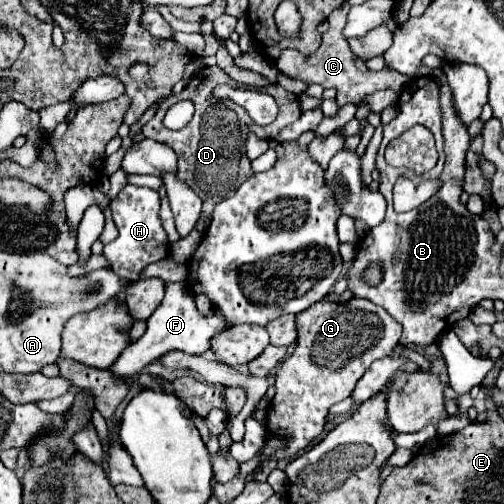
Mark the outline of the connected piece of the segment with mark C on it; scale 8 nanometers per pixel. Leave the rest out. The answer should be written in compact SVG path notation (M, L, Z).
M347 2L331 12L331 28L323 34L323 42L313 56L305 58L299 50L291 50L291 48L283 50L281 58L277 60L279 72L283 72L291 78L299 78L307 84L321 84L323 88L337 88L335 100L337 100L339 107L348 103L359 104L367 94L377 92L377 90L387 90L389 88L389 90L401 92L405 88L405 84L409 82L409 76L403 76L403 74L399 74L395 70L389 70L389 68L373 72L365 66L365 62L361 58L357 58L351 52L351 48L349 48L349 44L343 36L343 28L347 24L347 12L349 12Z

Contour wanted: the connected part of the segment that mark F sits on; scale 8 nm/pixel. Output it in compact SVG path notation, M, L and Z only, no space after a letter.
M165 282L165 298L161 304L155 308L155 312L147 320L147 330L145 334L129 344L121 358L109 368L113 374L121 374L123 378L133 378L135 374L141 372L143 366L155 362L161 354L167 354L169 350L185 350L189 354L203 354L211 350L211 340L225 332L229 328L225 316L221 314L219 308L211 308L209 314L201 314L195 304L195 294L189 290L187 282Z

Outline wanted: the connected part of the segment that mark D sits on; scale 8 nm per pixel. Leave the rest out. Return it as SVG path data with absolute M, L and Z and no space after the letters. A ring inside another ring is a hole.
M199 70L189 80L189 86L179 96L169 96L165 102L161 102L155 116L147 124L143 124L143 128L141 128L141 132L147 138L163 142L163 144L167 144L169 148L175 150L175 154L179 158L177 160L179 162L179 178L185 184L189 184L193 188L193 192L203 200L201 218L199 218L199 222L195 226L199 232L205 232L205 224L211 218L213 206L217 202L221 202L227 194L233 194L241 186L241 182L245 182L245 178L253 176L251 162L245 156L247 132L253 130L259 138L271 140L271 138L277 136L277 132L281 128L285 128L287 124L295 122L301 116L299 96L289 92L289 98L281 98L281 102L277 102L277 106L279 106L277 120L273 124L269 124L269 126L257 126L257 124L253 124L253 120L249 118L249 114L243 108L239 108L239 114L237 114L235 110L231 110L223 102L215 102L211 98L213 88L215 88L215 70L211 70L211 76L203 76L203 70ZM179 100L191 100L195 104L195 114L193 114L191 122L185 128L169 130L169 128L163 126L163 116L165 116L167 108L173 106ZM203 220L207 220L207 222L203 222Z

